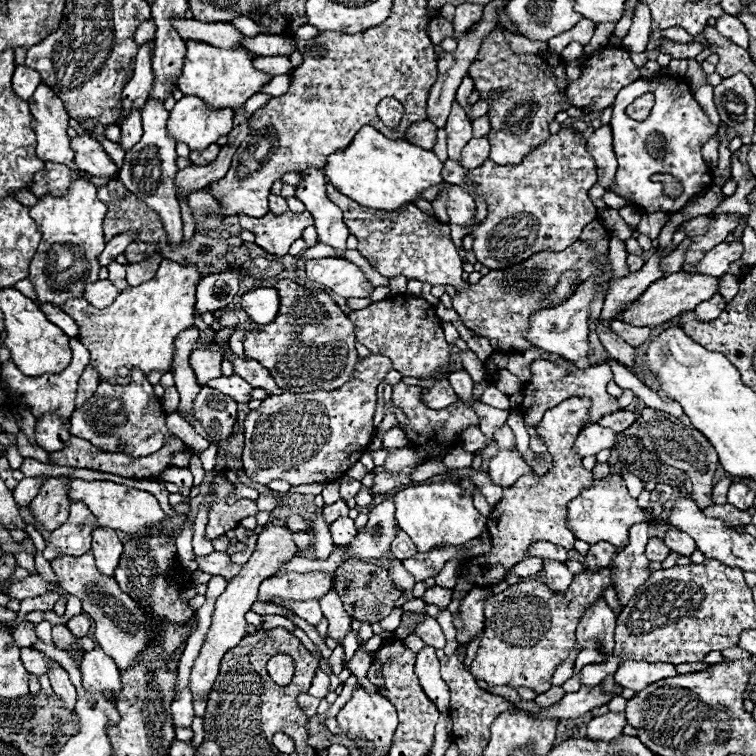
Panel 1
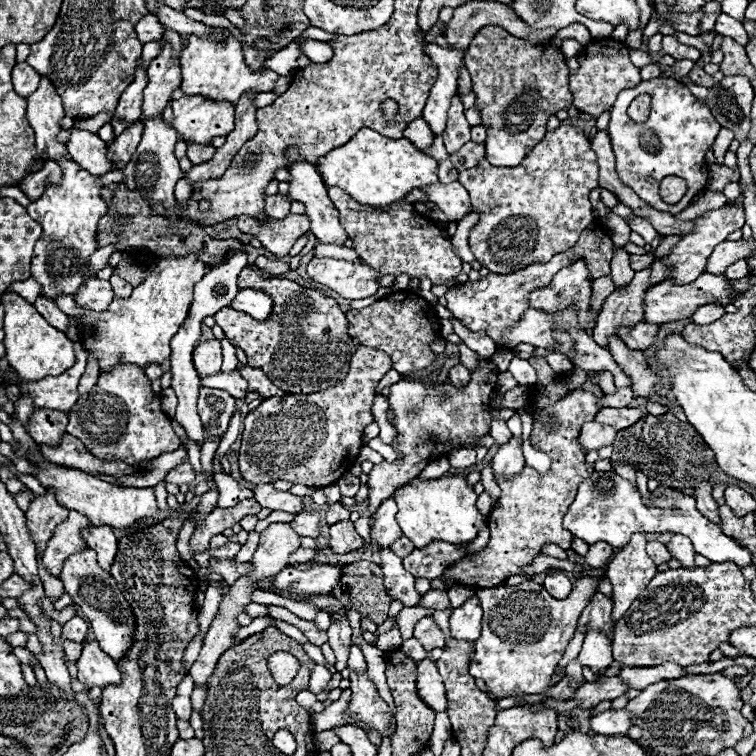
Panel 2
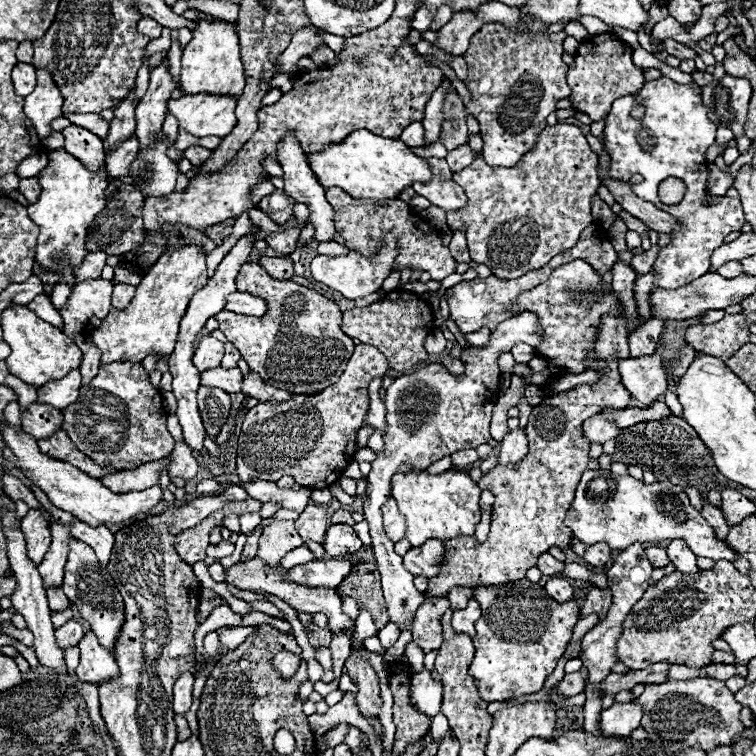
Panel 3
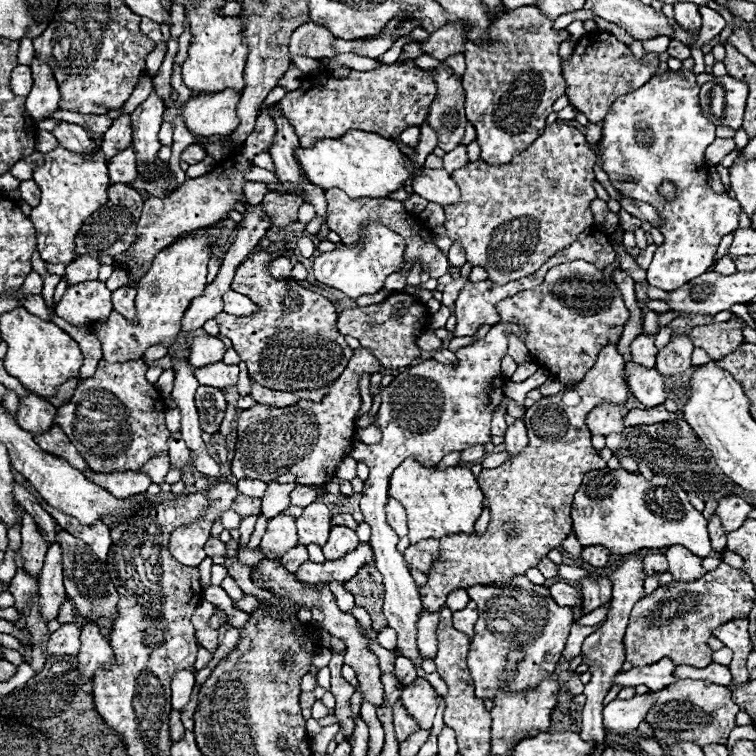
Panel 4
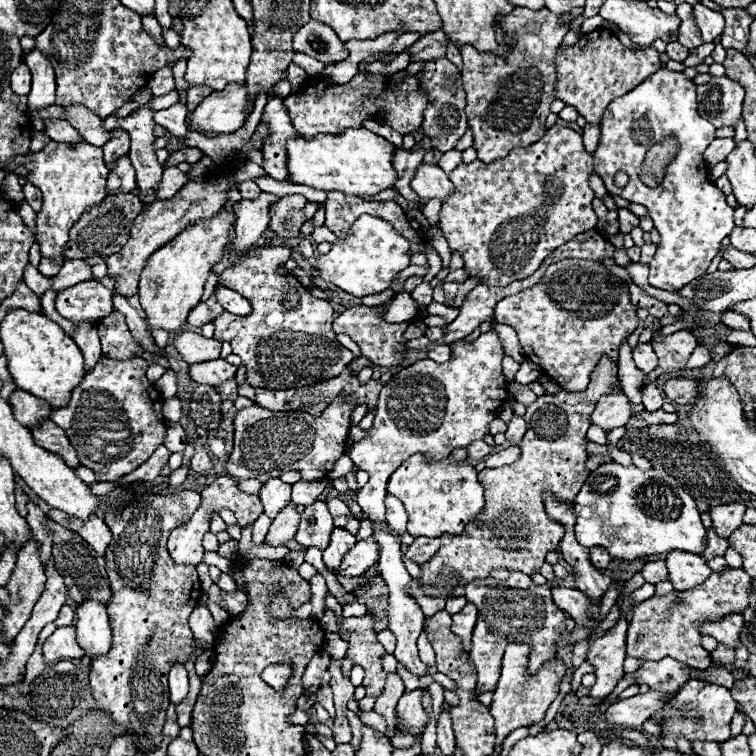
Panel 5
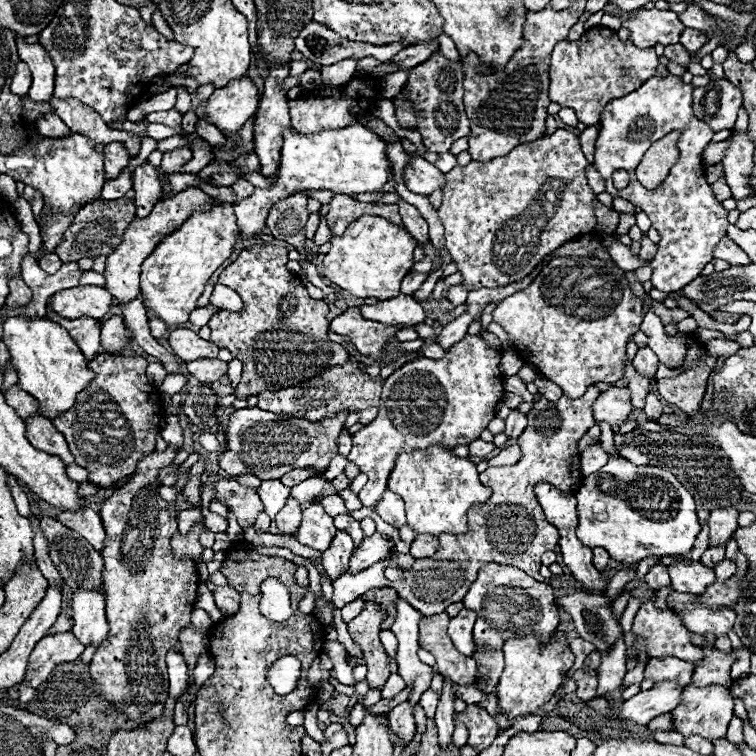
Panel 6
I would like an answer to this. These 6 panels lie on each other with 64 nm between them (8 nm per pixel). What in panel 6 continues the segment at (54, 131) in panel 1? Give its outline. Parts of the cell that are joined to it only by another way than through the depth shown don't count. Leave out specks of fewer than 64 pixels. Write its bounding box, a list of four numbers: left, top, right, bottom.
[16,36,54,102]

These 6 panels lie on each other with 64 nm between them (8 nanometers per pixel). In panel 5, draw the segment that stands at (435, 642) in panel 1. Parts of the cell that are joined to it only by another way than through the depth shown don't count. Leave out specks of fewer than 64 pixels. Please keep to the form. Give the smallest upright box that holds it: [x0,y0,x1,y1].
[418,632,436,666]

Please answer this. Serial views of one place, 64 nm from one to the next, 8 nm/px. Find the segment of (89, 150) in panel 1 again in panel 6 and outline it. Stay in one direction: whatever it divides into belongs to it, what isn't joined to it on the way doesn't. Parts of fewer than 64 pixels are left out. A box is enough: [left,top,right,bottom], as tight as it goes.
[38,114,70,138]

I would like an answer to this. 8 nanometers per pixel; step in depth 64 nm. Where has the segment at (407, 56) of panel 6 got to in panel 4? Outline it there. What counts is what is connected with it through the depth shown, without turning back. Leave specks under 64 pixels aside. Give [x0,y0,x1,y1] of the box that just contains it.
[422,20,468,60]

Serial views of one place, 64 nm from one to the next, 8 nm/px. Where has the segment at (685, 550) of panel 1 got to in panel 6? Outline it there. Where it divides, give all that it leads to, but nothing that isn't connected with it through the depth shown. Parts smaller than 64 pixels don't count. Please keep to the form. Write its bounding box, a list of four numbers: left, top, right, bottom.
[668,562,716,594]

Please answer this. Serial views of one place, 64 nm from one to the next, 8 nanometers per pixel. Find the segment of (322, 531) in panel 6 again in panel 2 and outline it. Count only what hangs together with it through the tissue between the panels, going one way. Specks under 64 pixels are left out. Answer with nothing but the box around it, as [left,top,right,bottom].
[290,512,320,538]

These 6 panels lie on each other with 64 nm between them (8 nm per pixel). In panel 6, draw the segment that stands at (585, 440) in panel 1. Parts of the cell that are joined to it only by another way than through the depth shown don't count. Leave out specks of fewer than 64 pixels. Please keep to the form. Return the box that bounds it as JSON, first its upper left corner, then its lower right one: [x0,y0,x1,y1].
[594,388,632,426]

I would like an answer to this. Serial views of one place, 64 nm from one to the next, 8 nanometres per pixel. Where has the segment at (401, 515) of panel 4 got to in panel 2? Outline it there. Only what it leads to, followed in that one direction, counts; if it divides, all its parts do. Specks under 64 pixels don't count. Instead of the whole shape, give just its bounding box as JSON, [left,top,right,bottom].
[362,498,402,552]

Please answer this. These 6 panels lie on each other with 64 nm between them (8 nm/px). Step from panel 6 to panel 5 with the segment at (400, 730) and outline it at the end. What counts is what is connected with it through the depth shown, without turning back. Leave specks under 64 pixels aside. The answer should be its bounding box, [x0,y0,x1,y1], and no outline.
[396,688,430,734]

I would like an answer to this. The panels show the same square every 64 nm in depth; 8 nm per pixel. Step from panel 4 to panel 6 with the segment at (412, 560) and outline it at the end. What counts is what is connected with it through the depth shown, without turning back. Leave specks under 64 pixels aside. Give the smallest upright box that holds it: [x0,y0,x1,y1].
[410,536,438,560]

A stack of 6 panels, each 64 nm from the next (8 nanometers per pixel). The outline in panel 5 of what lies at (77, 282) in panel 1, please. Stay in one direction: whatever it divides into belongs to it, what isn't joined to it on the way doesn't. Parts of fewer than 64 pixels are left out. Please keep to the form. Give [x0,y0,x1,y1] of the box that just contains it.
[6,140,110,260]

